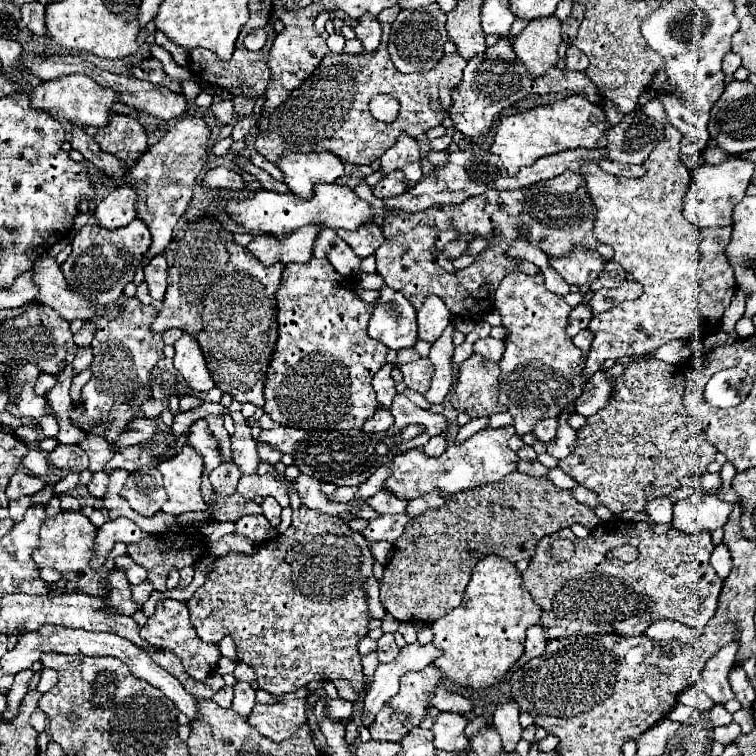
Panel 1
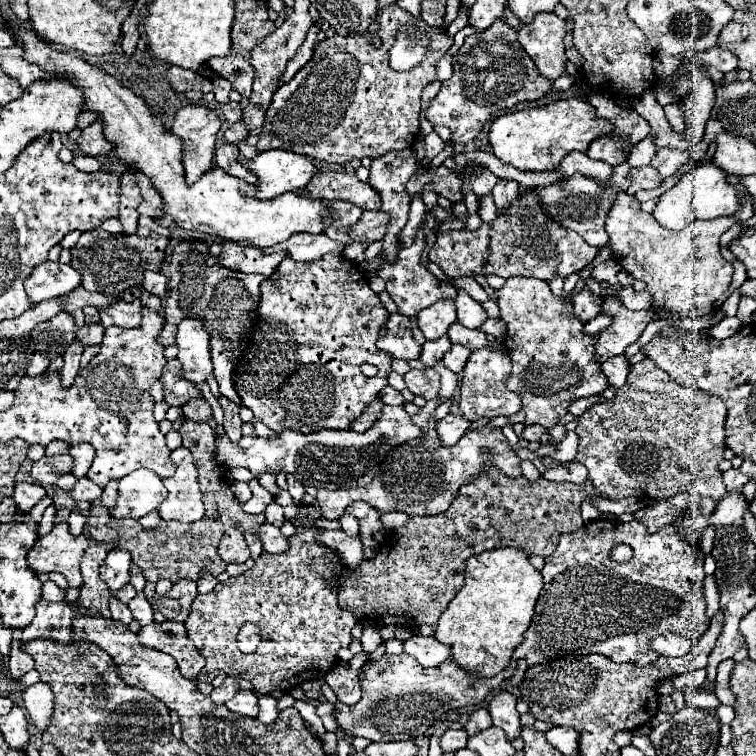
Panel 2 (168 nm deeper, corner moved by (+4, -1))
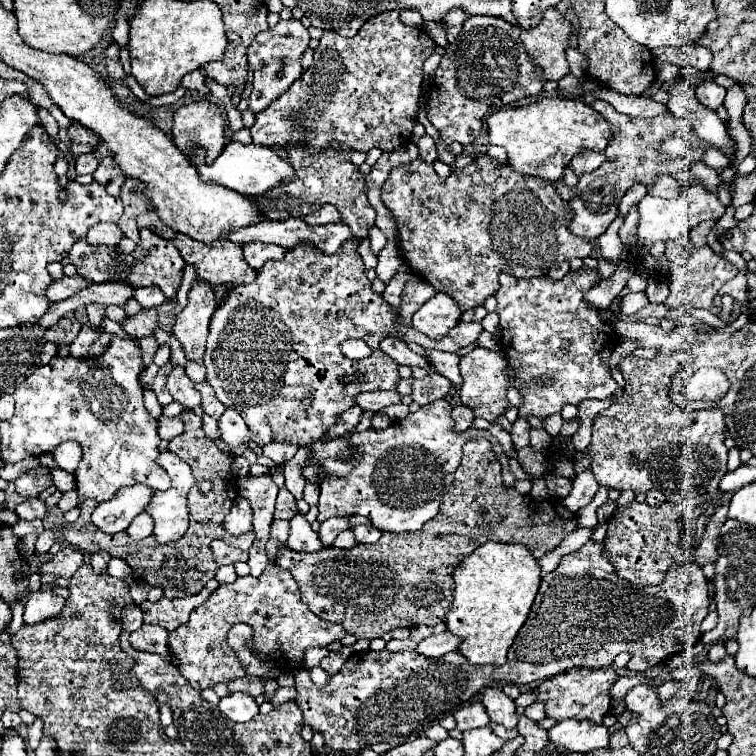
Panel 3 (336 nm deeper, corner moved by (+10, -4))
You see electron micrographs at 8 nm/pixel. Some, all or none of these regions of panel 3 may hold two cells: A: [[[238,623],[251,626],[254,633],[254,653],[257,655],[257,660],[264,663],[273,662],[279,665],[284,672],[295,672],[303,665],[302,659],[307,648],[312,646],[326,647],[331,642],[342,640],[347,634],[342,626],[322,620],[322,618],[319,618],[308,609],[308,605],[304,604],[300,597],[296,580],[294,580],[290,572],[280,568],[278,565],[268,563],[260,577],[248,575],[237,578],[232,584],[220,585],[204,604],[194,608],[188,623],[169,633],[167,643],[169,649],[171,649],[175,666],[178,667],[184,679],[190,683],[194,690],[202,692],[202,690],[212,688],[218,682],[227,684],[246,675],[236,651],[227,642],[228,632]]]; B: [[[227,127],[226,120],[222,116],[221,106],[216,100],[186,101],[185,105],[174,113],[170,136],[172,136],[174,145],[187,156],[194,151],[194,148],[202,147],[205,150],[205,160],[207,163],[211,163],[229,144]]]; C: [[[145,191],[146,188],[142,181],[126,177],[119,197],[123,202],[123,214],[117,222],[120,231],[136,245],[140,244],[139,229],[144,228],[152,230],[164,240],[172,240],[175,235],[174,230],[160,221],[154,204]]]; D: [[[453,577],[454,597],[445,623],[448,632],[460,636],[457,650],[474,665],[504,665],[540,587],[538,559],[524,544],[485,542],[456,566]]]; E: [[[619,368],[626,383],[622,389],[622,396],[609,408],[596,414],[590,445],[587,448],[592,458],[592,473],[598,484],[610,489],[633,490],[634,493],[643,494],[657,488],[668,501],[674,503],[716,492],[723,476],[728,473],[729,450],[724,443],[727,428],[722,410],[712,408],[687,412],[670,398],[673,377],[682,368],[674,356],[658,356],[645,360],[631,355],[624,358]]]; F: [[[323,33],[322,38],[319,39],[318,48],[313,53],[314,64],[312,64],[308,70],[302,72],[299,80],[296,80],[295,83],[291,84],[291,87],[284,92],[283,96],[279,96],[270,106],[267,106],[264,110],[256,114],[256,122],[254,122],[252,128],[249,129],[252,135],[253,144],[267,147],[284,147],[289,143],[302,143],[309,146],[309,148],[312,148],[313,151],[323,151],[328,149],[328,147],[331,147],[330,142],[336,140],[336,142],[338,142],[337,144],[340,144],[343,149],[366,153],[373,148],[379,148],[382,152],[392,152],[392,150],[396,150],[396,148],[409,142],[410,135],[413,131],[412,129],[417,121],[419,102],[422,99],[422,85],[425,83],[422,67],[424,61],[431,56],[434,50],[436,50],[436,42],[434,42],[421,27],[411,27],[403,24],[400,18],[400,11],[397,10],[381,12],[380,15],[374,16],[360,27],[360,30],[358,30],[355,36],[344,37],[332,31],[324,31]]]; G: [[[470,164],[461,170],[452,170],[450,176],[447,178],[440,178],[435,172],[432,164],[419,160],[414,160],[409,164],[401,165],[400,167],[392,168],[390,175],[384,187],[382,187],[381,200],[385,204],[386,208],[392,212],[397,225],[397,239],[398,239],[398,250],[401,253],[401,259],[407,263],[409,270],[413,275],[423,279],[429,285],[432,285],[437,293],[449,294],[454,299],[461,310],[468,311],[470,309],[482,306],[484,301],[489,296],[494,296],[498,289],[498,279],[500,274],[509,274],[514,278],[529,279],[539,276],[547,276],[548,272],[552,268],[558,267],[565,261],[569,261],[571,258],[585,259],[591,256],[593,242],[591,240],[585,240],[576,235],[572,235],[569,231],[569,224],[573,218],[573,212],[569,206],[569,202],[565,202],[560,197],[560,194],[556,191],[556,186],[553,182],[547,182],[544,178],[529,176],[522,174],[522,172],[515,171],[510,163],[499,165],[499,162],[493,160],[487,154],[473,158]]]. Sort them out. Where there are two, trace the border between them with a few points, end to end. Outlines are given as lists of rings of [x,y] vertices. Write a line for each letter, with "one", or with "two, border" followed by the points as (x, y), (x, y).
A: one
B: one
C: two, border (154, 211), (144, 211), (136, 219), (136, 224), (139, 228)
D: one
E: one
F: one
G: one

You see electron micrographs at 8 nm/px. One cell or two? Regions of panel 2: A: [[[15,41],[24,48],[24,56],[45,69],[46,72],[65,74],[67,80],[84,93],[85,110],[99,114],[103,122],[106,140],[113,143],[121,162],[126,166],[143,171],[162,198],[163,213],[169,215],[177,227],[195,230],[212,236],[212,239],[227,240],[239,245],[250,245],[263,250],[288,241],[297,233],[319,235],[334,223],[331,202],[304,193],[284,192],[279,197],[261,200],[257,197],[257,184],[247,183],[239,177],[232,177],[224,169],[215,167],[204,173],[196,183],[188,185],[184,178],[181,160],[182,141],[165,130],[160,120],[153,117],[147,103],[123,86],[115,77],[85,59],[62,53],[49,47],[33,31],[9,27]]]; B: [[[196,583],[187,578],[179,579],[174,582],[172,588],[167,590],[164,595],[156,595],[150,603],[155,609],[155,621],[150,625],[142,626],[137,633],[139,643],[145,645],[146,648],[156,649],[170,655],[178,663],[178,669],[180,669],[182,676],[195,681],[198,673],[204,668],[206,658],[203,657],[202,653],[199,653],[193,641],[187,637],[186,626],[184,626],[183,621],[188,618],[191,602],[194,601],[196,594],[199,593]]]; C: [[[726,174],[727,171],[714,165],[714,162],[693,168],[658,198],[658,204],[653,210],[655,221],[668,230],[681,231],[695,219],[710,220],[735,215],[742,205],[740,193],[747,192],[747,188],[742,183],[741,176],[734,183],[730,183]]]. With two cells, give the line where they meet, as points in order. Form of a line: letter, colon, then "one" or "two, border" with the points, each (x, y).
A: one
B: two, border (155, 621), (178, 620), (182, 622)
C: one

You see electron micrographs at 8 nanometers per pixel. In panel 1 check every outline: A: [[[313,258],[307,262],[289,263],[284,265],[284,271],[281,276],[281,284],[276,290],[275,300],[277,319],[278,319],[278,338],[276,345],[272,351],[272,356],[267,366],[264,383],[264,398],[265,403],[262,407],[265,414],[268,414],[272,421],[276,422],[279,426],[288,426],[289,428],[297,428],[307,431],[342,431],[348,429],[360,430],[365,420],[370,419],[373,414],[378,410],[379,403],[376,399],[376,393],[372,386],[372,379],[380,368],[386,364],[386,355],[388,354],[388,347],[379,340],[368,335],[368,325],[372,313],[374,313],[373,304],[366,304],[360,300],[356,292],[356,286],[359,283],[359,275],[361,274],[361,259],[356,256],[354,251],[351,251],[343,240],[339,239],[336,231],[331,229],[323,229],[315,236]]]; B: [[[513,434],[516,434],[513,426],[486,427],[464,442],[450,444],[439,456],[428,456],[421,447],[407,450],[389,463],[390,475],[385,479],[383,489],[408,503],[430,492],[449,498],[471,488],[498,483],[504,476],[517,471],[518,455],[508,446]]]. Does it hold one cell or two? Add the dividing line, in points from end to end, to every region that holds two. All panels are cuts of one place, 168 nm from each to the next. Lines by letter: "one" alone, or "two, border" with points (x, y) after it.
A: two, border (313, 257), (327, 259), (344, 276), (358, 275)
B: one

